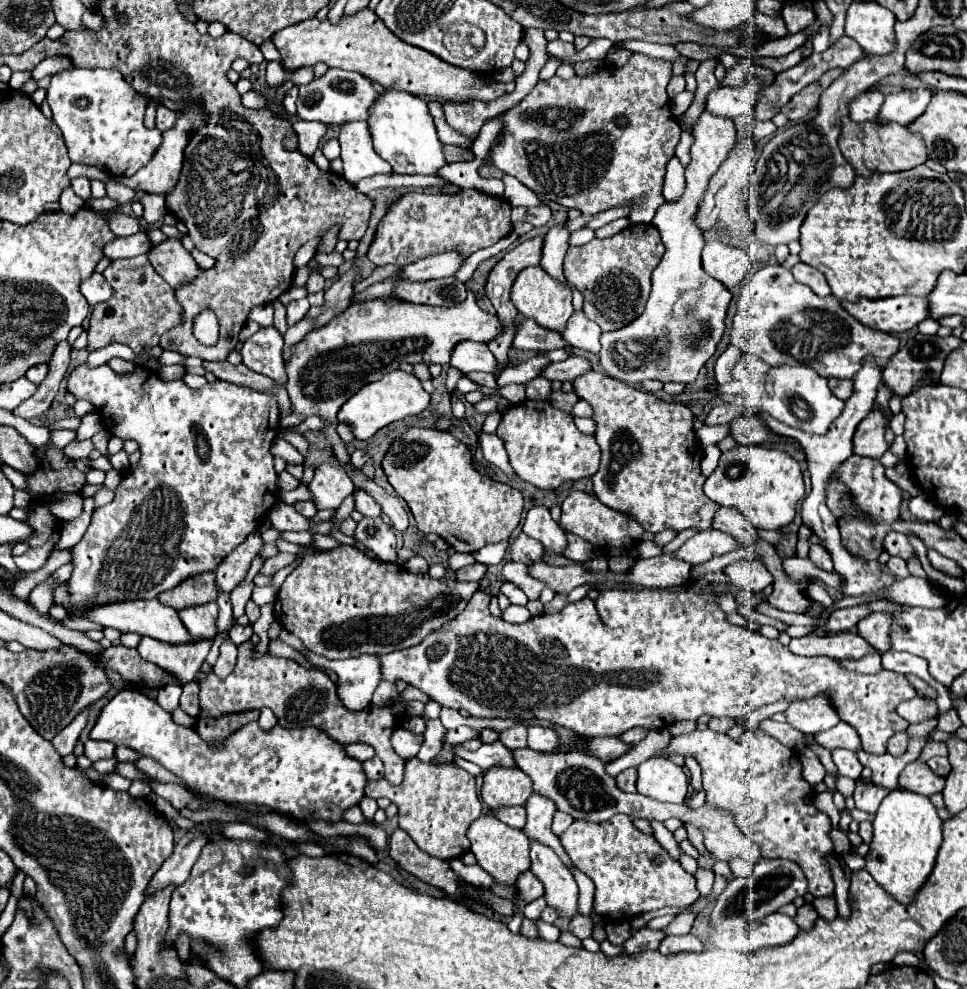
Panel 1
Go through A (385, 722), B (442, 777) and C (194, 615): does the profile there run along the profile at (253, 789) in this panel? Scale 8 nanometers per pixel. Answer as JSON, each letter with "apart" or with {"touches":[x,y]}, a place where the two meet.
{"A":{"touches":[314,729]},"B":{"touches":[364,788]},"C":"apart"}

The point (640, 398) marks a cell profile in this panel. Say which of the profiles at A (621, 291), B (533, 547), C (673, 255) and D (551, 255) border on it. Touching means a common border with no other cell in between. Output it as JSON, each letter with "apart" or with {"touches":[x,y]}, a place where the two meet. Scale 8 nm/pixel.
{"A":"apart","B":"apart","C":{"touches":[617,379]},"D":"apart"}

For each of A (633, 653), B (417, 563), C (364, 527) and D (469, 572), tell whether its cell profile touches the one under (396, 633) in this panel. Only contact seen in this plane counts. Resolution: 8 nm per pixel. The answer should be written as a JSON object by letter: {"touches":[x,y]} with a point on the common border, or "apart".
{"A":{"touches":[432,630]},"B":{"touches":[414,572]},"C":{"touches":[384,560]},"D":{"touches":[468,580]}}

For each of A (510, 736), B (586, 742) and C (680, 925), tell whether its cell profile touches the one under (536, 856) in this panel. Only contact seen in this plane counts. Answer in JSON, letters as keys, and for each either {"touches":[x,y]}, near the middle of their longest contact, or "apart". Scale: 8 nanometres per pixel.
{"A":"apart","B":"apart","C":"apart"}

